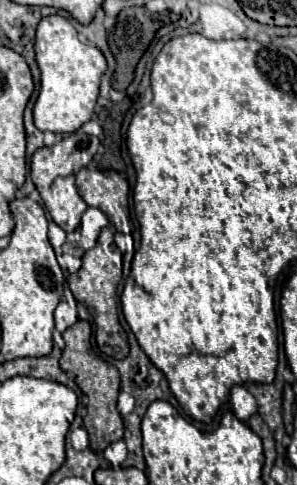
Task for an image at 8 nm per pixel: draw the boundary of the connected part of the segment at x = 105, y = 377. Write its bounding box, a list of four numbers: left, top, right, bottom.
[60,320,124,452]

